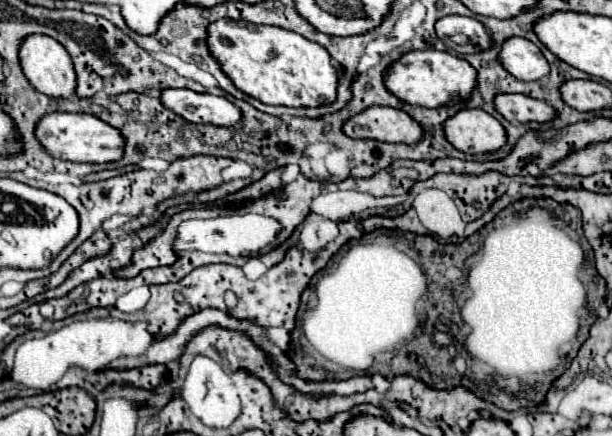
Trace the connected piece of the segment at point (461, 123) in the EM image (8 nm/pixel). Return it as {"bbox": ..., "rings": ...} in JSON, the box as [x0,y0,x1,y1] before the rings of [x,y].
{"bbox":[444,109,506,153],"rings":[[[460,109],[444,121],[446,139],[462,153],[496,151],[506,143],[506,133],[498,119],[482,109]]]}

